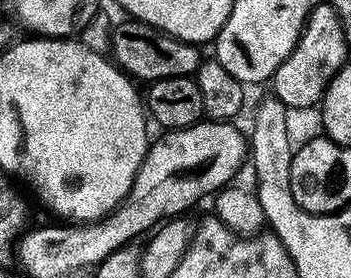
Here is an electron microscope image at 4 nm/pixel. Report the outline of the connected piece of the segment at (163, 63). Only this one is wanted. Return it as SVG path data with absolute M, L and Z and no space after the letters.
M129 23L120 25L118 29L115 27L109 33L108 47L109 59L127 76L138 82L153 82L177 76L193 77L197 73L198 66L204 59L203 53L198 53L201 52L199 45L177 40L174 36L158 31L157 28L151 28L149 24Z

